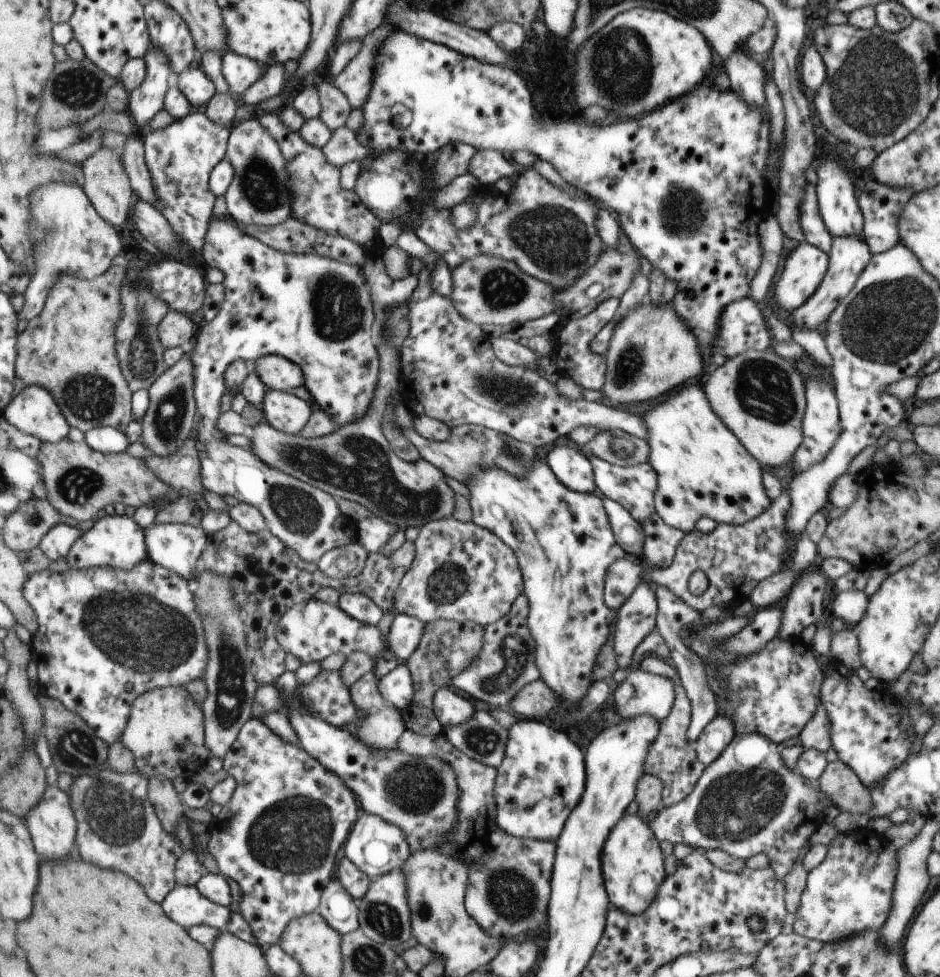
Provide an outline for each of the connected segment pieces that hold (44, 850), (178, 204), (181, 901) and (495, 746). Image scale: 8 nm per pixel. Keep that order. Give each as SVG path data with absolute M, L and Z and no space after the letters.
M58 786L49 787L43 800L26 816L26 826L35 842L35 850L44 861L62 862L76 849L79 824L71 807L69 794L64 793Z
M192 112L185 118L176 119L170 127L154 131L147 130L142 135L144 159L155 187L155 194L159 199L155 208L167 219L173 232L179 235L181 241L197 254L204 247L214 216L216 197L210 190L211 171L224 160L224 154L227 154L228 134L230 132L226 128L211 122L204 112Z
M177 885L161 904L168 918L180 922L184 930L207 925L224 932L231 916L228 907L211 902L191 885Z
M475 712L467 722L446 727L442 733L456 750L472 761L496 769L503 762L509 730L503 728L490 712Z

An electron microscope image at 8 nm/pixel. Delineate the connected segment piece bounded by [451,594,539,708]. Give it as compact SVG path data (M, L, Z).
M520 594L510 611L497 622L484 626L483 648L471 664L451 681L454 688L492 707L509 708L509 702L529 683L539 681L535 666L535 643L527 623L527 599Z

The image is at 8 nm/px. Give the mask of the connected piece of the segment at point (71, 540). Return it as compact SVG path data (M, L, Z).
M60 524L52 528L39 546L40 551L48 561L65 558L80 537L81 531L68 524Z

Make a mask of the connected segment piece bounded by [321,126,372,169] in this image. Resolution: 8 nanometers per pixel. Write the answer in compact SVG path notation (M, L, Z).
M345 126L334 130L331 140L321 150L328 163L338 169L348 162L360 163L372 153L358 141L357 134Z

